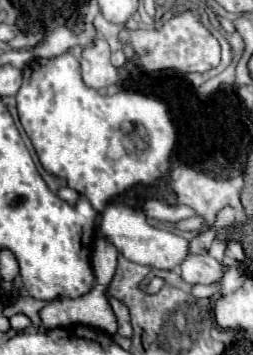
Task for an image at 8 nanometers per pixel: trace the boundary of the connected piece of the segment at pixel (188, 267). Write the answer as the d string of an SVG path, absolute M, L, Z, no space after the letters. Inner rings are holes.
M209 253L203 255L191 255L181 265L181 275L187 283L205 283L211 285L221 277L221 263L215 261Z

